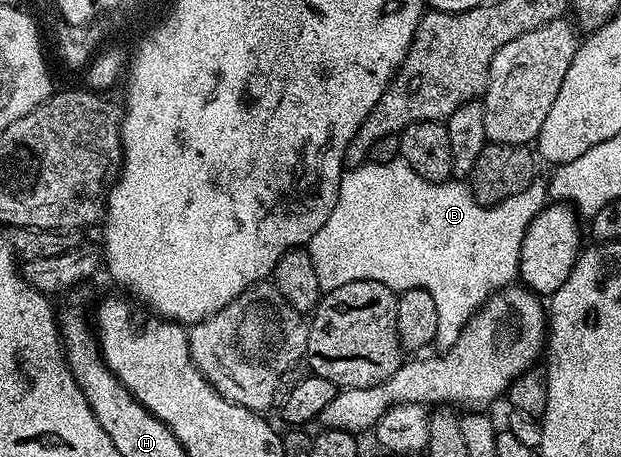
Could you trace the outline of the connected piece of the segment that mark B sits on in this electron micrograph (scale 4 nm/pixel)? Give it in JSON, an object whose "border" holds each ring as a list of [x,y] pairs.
{"border":[[[401,159],[386,161],[383,165],[370,164],[355,165],[343,172],[338,184],[336,207],[332,207],[328,223],[324,223],[310,240],[308,252],[312,267],[316,267],[319,290],[329,291],[353,281],[379,281],[395,291],[428,291],[428,295],[436,299],[440,326],[437,348],[442,351],[451,349],[466,325],[467,317],[491,293],[517,278],[520,247],[532,219],[547,204],[547,184],[535,179],[516,195],[484,207],[465,180],[429,181],[416,175],[409,163]]]}

